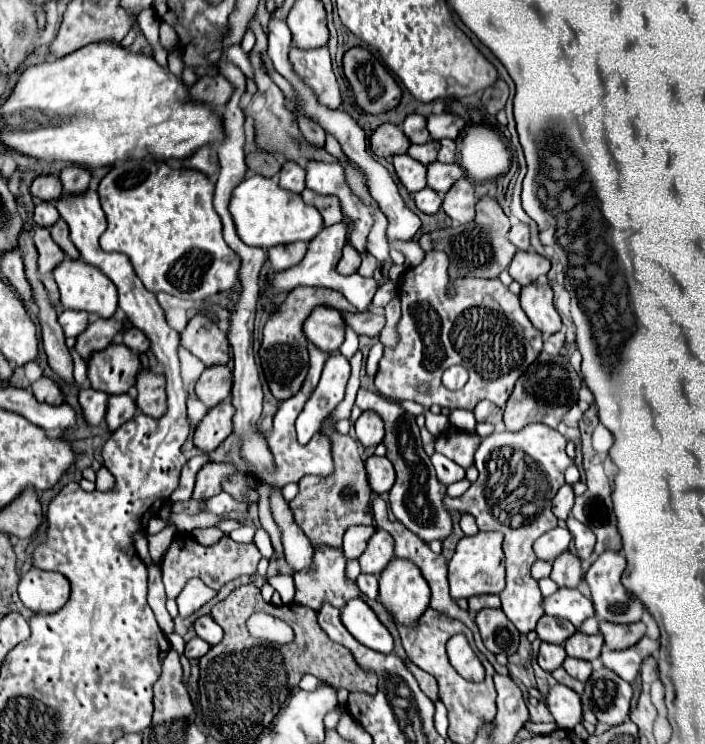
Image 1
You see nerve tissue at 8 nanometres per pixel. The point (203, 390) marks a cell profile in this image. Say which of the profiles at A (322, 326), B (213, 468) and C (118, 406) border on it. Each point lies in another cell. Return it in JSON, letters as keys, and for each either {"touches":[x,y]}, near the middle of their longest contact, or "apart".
{"A":"apart","B":"apart","C":"apart"}

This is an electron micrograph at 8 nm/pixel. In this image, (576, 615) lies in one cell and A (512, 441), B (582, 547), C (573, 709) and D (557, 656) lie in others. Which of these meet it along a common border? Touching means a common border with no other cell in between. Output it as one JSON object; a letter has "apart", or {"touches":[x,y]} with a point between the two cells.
{"A":{"touches":[542,606]},"B":"apart","C":"apart","D":"apart"}

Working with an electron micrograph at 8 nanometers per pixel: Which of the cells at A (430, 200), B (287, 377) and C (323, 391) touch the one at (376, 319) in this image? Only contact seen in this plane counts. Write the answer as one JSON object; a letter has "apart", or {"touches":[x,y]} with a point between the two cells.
{"A":"apart","B":{"touches":[347,310]},"C":"apart"}

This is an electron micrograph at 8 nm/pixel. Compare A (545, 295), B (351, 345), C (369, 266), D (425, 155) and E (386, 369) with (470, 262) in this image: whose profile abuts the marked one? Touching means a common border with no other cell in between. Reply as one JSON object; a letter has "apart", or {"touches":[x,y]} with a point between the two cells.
{"A":"apart","B":"apart","C":"apart","D":"apart","E":{"touches":[461,276]}}

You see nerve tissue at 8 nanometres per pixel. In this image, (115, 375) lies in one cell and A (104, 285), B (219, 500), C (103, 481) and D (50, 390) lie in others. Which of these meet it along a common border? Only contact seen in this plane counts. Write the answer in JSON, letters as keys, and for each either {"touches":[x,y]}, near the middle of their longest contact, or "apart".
{"A":"apart","B":"apart","C":"apart","D":"apart"}

